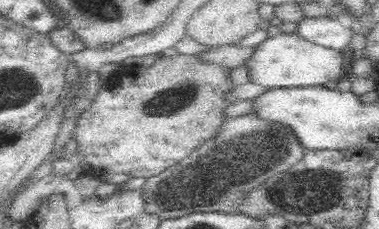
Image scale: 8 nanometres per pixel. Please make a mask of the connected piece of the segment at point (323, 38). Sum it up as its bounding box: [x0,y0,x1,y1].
[297,16,355,50]

